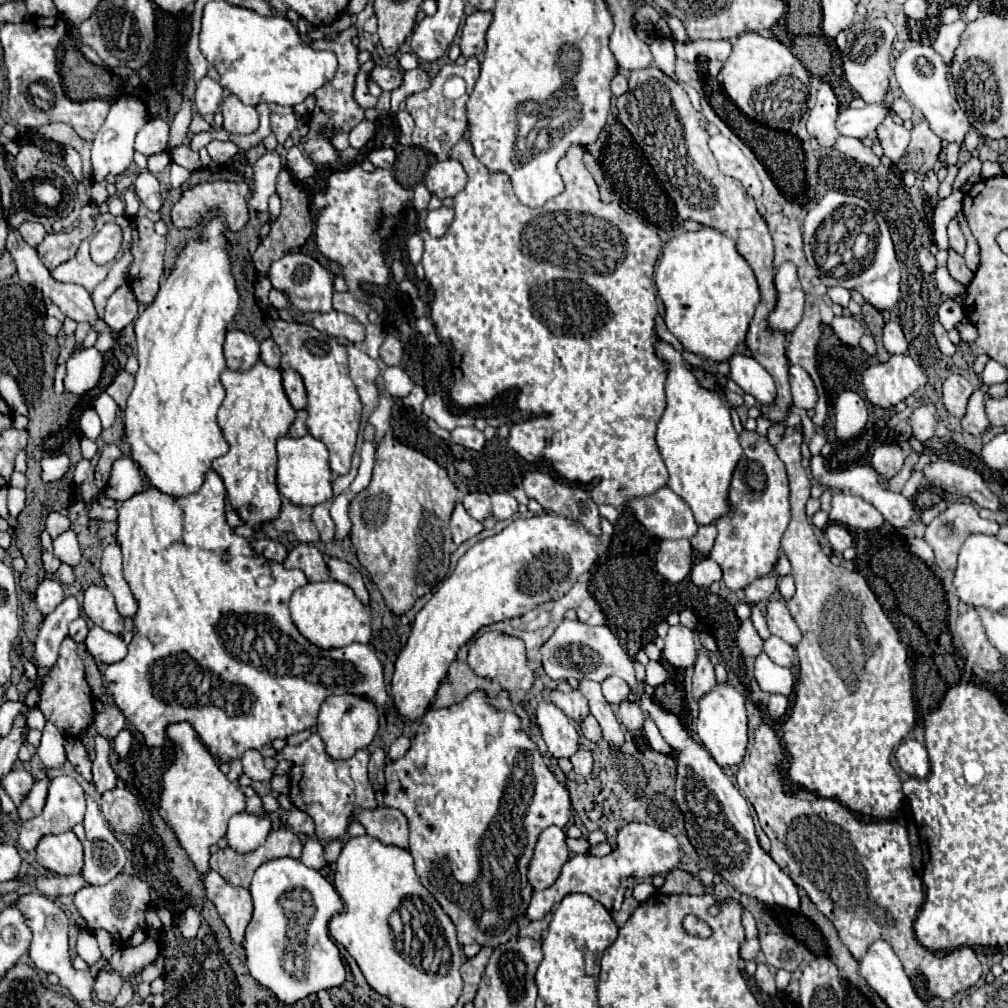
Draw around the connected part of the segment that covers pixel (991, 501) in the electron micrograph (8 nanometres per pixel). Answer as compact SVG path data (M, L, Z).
M934 461L924 467L924 477L946 493L974 501L982 509L998 513L1002 509L1000 497L996 497L984 483L984 479L968 467L954 465L950 461Z

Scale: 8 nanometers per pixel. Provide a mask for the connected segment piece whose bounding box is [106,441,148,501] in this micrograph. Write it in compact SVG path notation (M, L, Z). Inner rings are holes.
M122 441L122 453L124 457L118 459L112 467L112 477L108 481L108 487L106 487L106 493L108 497L116 499L116 501L124 501L124 499L130 499L132 495L138 495L142 491L148 489L144 477L140 475L140 471L136 469L136 465L132 463L132 459L128 457L130 451L128 451L128 445ZM118 487L124 487L124 489L118 489Z

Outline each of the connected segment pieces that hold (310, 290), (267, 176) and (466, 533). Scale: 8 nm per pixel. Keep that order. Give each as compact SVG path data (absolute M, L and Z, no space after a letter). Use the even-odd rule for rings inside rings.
M288 253L276 263L272 263L268 271L268 279L274 289L282 291L290 303L302 311L312 311L312 313L328 313L332 311L332 295L334 295L334 279L332 275L312 257L304 253Z
M266 151L256 159L252 167L254 167L254 191L248 199L248 205L256 211L266 211L270 195L276 193L276 175L282 169L280 153Z
M456 503L454 513L452 513L452 519L450 519L450 529L452 529L452 539L454 539L454 543L456 543L456 545L462 545L462 543L468 541L470 537L478 535L478 533L480 533L480 527L482 527L482 523L476 521L476 519L472 519L472 517L464 511L462 503Z

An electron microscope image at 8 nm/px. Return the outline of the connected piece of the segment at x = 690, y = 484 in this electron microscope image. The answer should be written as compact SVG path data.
M660 341L656 345L656 353L670 361L666 381L668 407L656 431L658 449L670 473L668 487L688 503L698 525L714 525L718 519L730 513L728 489L736 463L742 457L742 447L738 433L732 427L730 409L716 391L702 389L696 383L694 375L686 369L686 363L676 349Z

